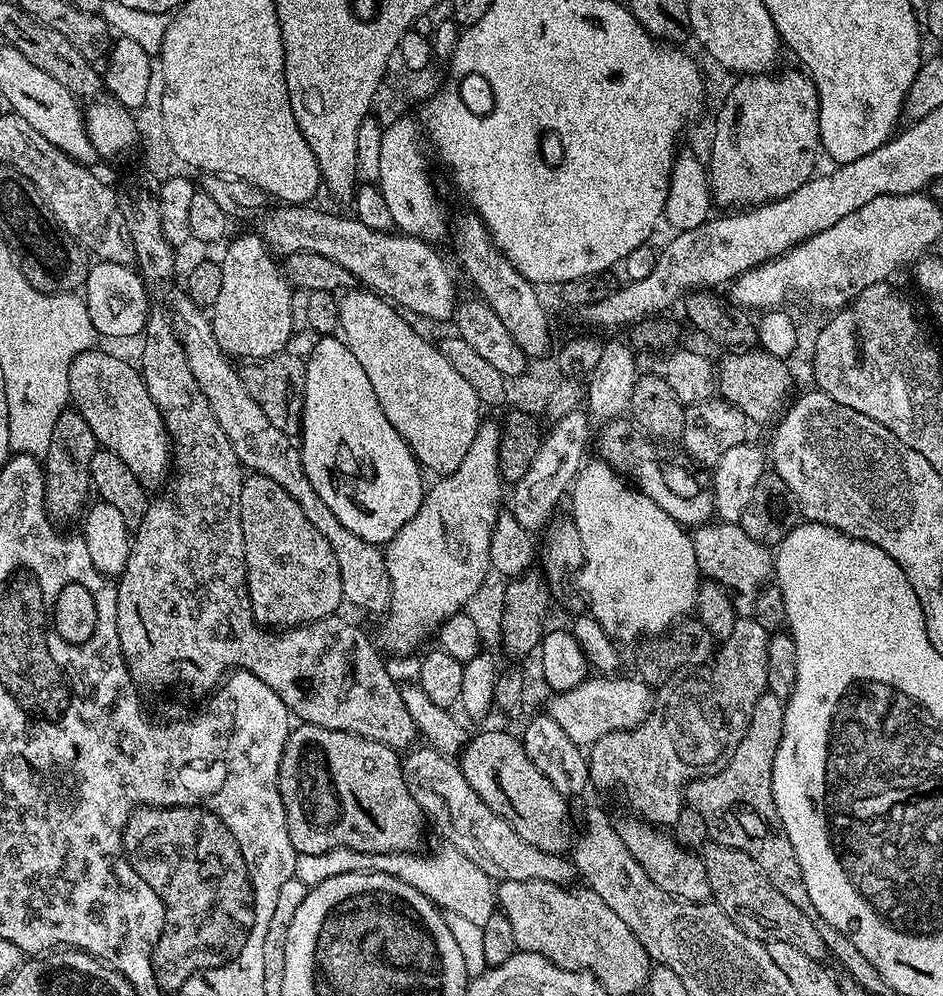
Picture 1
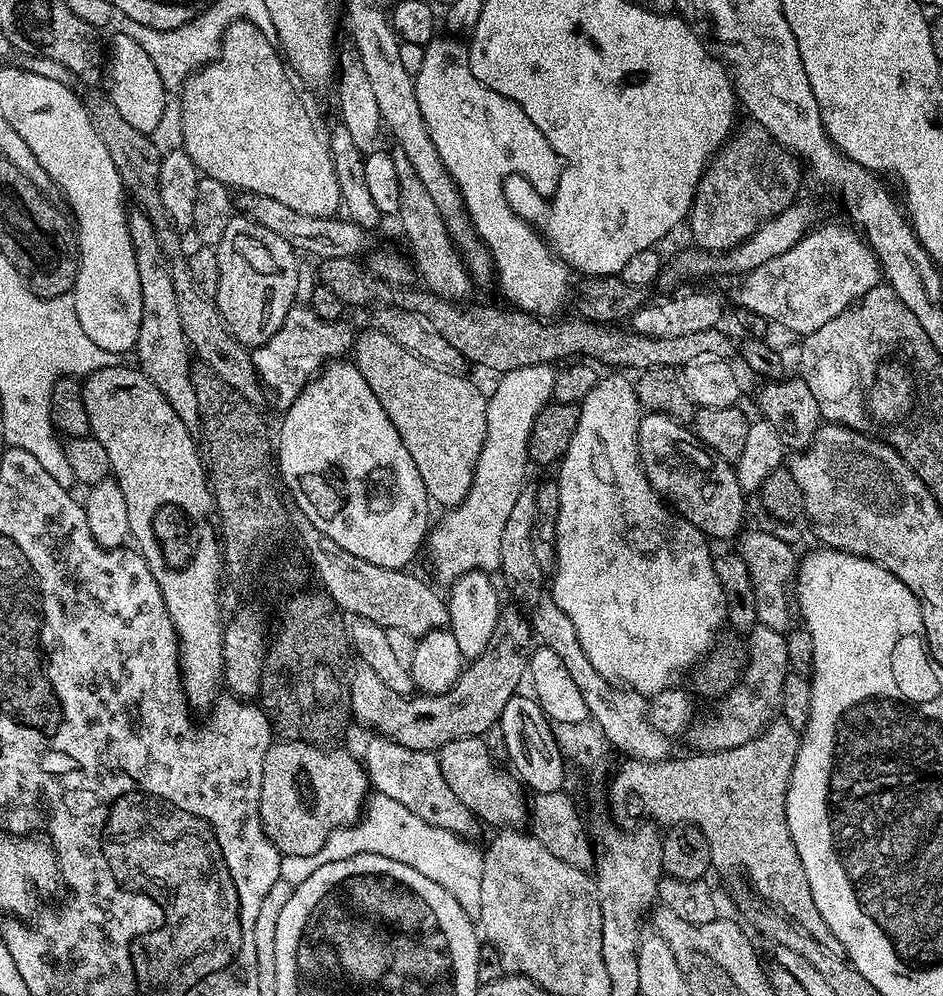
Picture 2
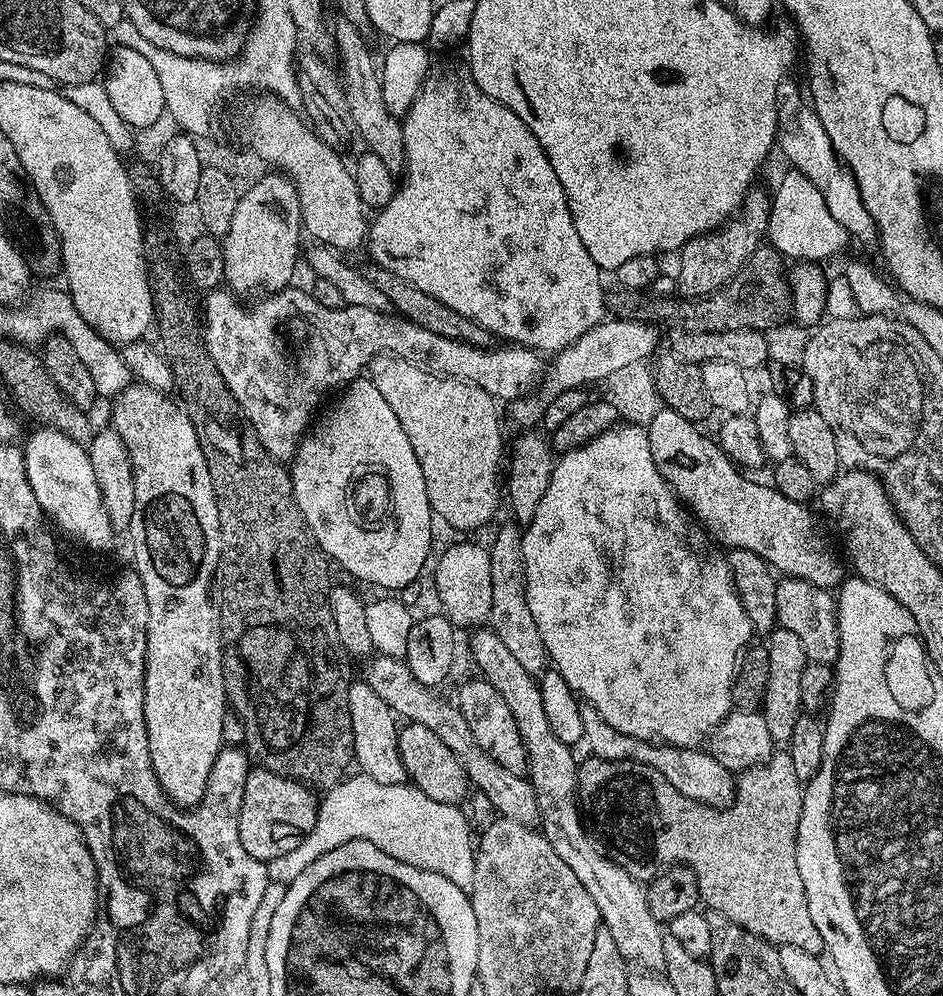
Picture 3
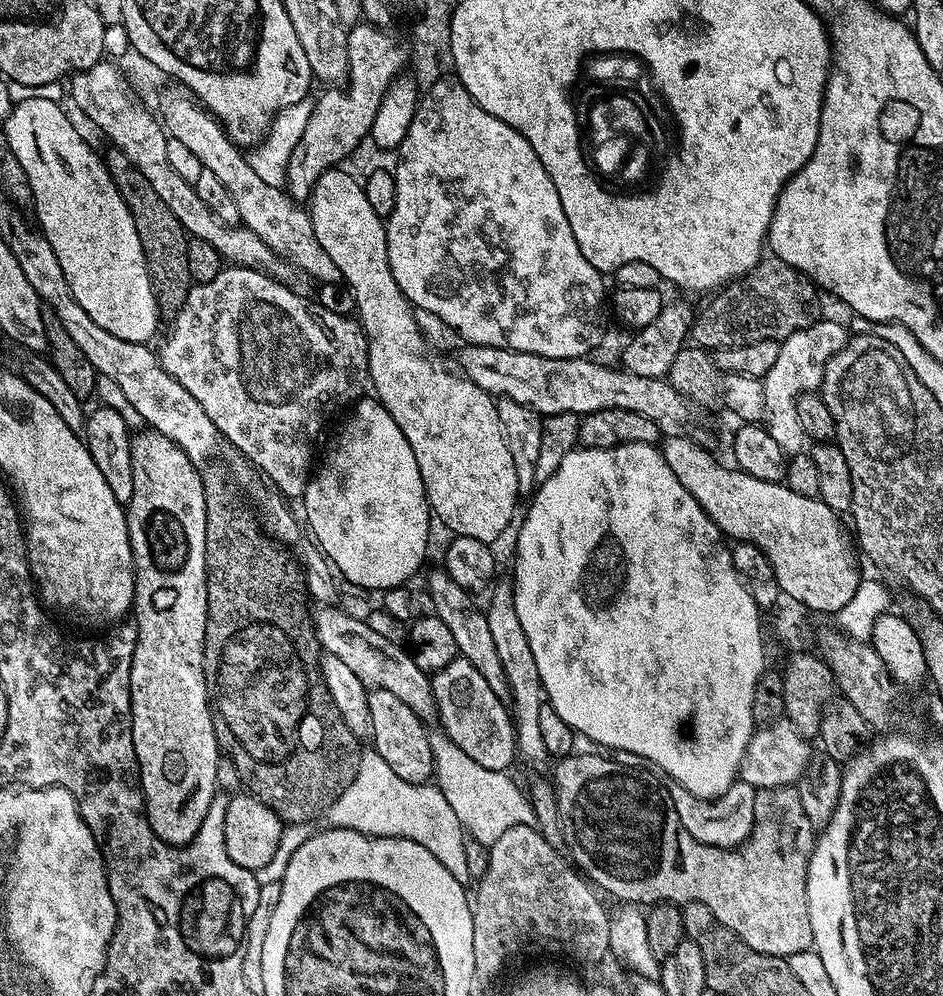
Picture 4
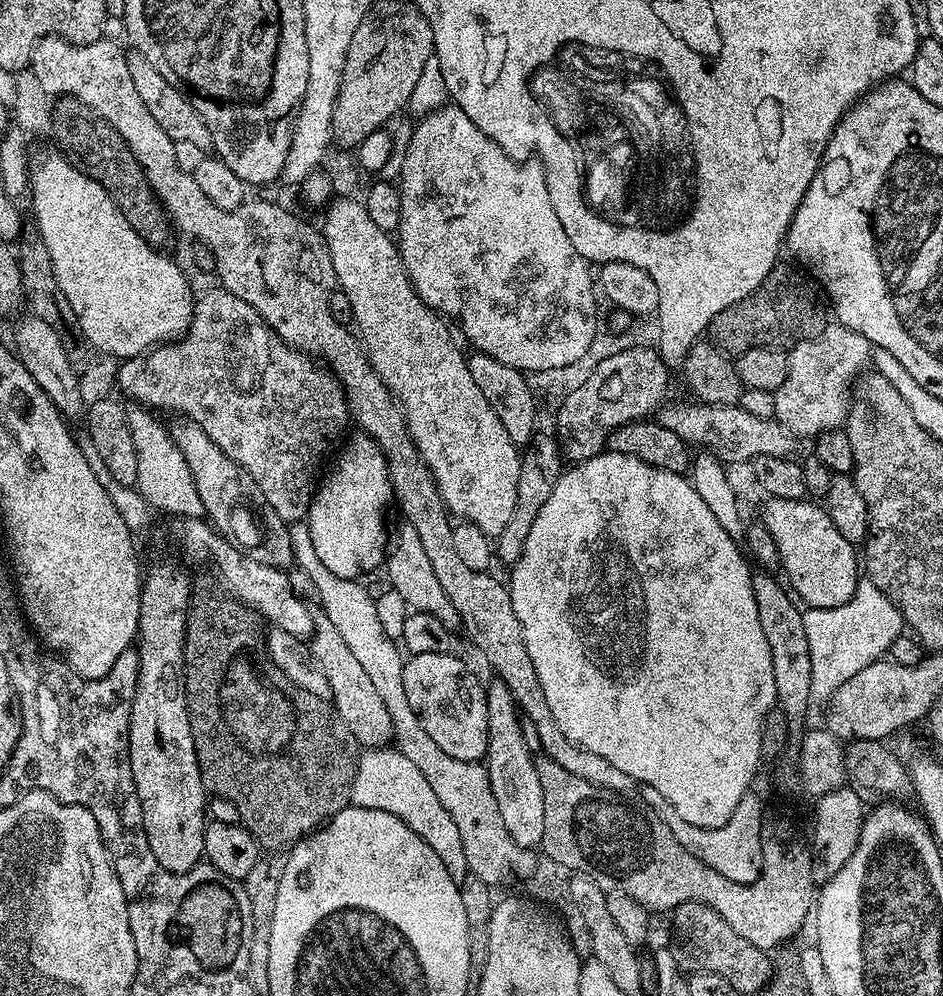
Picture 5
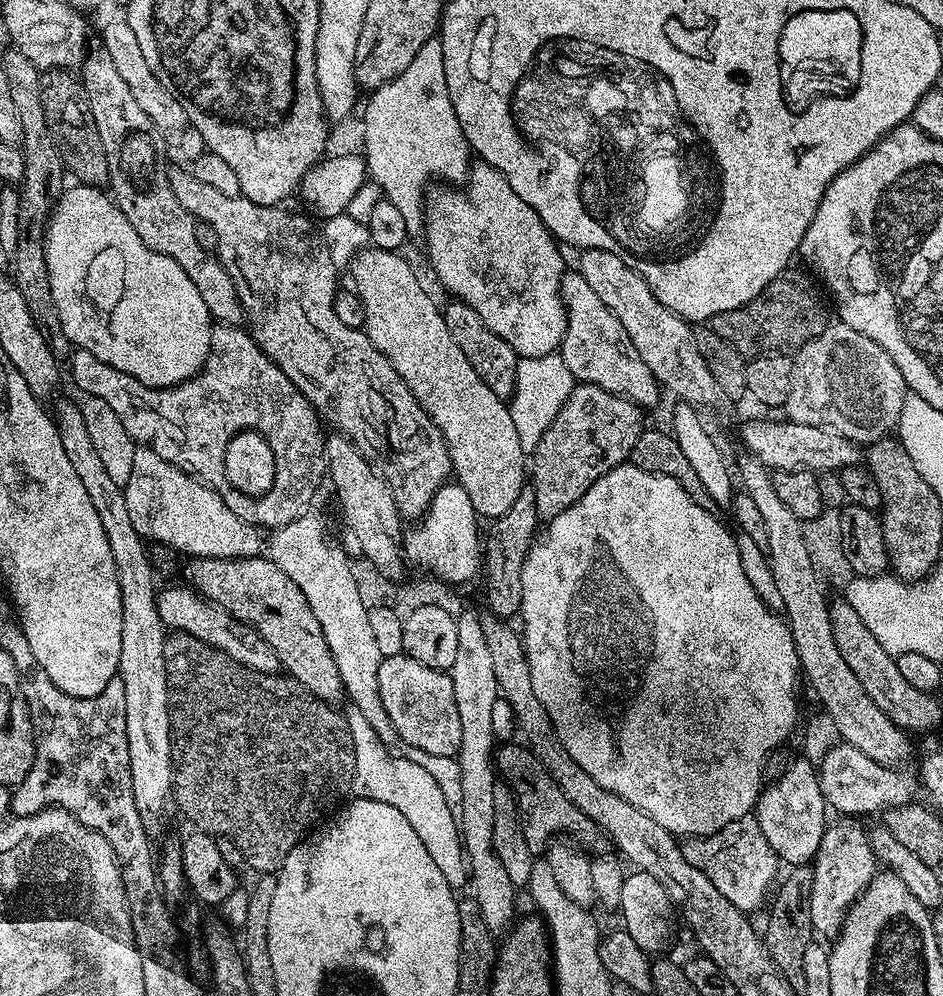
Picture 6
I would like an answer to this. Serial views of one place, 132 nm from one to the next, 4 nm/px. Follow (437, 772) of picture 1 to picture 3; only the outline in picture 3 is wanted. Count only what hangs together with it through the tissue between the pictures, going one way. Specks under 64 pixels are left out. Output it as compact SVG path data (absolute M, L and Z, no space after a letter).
M354 682L348 691L350 722L354 734L354 760L365 776L387 784L403 784L409 779L398 750L398 720L393 710L365 682Z

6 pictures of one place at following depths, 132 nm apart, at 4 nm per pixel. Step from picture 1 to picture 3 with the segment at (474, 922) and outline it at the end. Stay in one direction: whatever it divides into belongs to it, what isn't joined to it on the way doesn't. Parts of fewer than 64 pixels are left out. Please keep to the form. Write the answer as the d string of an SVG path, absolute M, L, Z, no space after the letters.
M363 774L349 775L323 793L314 830L310 830L290 854L267 861L268 879L273 884L294 882L314 858L322 858L322 854L346 842L365 840L390 854L390 858L442 874L450 878L454 886L471 893L476 861L474 832L472 836L472 828L460 810L457 805L426 798L420 788L408 782L387 784Z

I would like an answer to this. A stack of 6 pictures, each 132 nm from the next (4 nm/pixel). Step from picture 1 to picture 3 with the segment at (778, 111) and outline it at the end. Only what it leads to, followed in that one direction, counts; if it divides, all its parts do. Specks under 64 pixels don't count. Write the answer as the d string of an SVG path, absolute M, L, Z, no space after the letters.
M750 190L744 195L739 212L731 217L719 230L705 232L683 244L678 250L680 256L680 292L684 298L699 298L710 295L724 287L740 273L740 268L757 248L765 243L772 209L771 195L766 191Z

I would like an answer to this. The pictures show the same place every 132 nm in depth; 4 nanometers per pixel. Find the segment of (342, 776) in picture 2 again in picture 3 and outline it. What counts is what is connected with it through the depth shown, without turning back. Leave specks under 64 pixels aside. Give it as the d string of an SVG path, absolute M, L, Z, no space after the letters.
M259 766L253 767L246 778L246 794L242 794L242 810L238 814L242 850L246 850L250 858L265 862L290 854L294 846L314 830L317 809L318 796L309 785Z

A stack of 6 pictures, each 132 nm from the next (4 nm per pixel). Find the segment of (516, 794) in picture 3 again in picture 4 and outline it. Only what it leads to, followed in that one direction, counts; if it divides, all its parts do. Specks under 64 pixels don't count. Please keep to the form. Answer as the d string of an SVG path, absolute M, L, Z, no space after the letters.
M321 605L318 610L312 616L313 628L316 640L327 655L341 659L367 687L389 690L390 694L397 695L426 724L437 719L431 677L414 662L403 645L375 632L365 619L346 614L337 605Z

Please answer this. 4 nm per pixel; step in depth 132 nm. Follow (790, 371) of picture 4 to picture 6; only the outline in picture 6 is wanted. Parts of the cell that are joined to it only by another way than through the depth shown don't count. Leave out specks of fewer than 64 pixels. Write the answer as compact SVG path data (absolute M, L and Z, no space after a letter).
M832 322L822 334L818 334L818 338L806 342L806 346L795 353L787 402L788 419L806 426L830 426L861 446L871 446L897 431L904 399L909 395L910 389L902 370L894 366L894 358L890 358L878 342L866 338L866 334L858 334L858 330L850 326Z

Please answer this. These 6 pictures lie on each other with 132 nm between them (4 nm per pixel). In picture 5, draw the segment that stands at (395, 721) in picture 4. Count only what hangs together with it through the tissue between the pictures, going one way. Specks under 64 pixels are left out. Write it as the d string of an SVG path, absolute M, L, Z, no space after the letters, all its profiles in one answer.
M320 614L315 617L315 628L310 637L311 659L318 665L320 673L326 678L330 703L340 721L354 734L354 738L365 749L382 748L393 743L393 730L390 712L379 697L378 690L370 682L369 675L350 652L342 640L342 635L330 622L330 618Z

